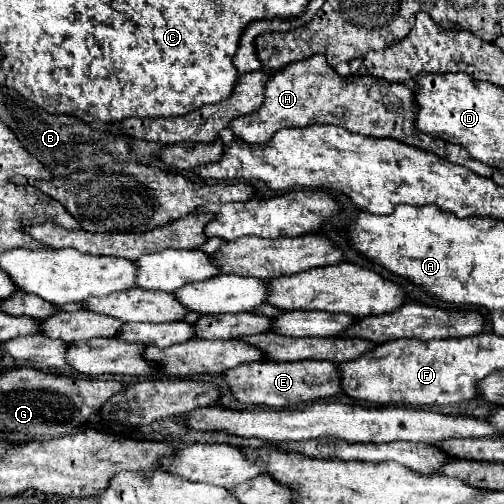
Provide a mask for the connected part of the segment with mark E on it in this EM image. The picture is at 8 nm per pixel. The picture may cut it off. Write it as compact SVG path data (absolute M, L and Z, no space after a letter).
M300 360L300 362L254 362L240 364L220 374L234 398L244 406L286 408L302 402L314 402L340 394L340 374L334 362L328 360Z

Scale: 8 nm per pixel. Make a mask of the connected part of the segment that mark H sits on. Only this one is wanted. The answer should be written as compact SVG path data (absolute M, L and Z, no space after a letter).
M320 54L288 64L282 72L270 76L264 96L266 100L258 112L230 122L234 134L248 144L264 144L282 128L308 124L336 124L350 132L374 138L396 138L400 142L408 138L412 144L416 142L416 136L422 136L422 132L416 130L418 106L408 86L384 84L384 80L376 80L374 76L340 78L326 62L326 56Z

